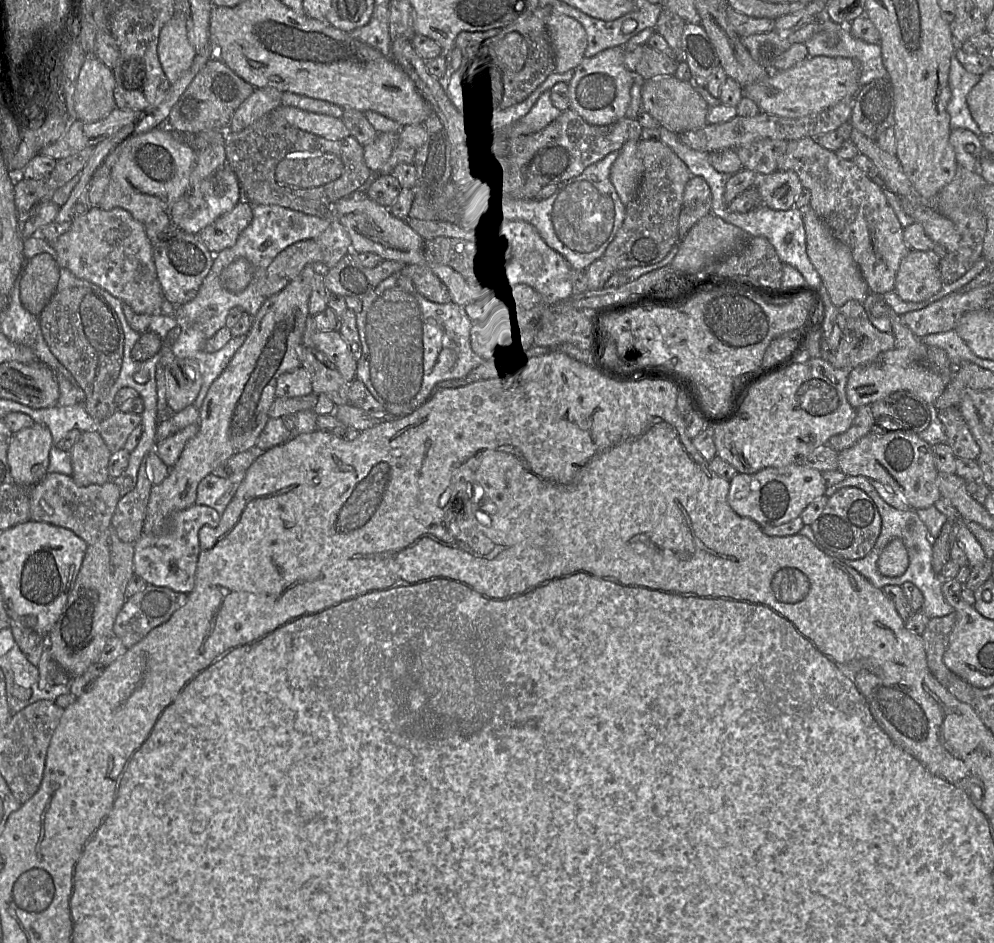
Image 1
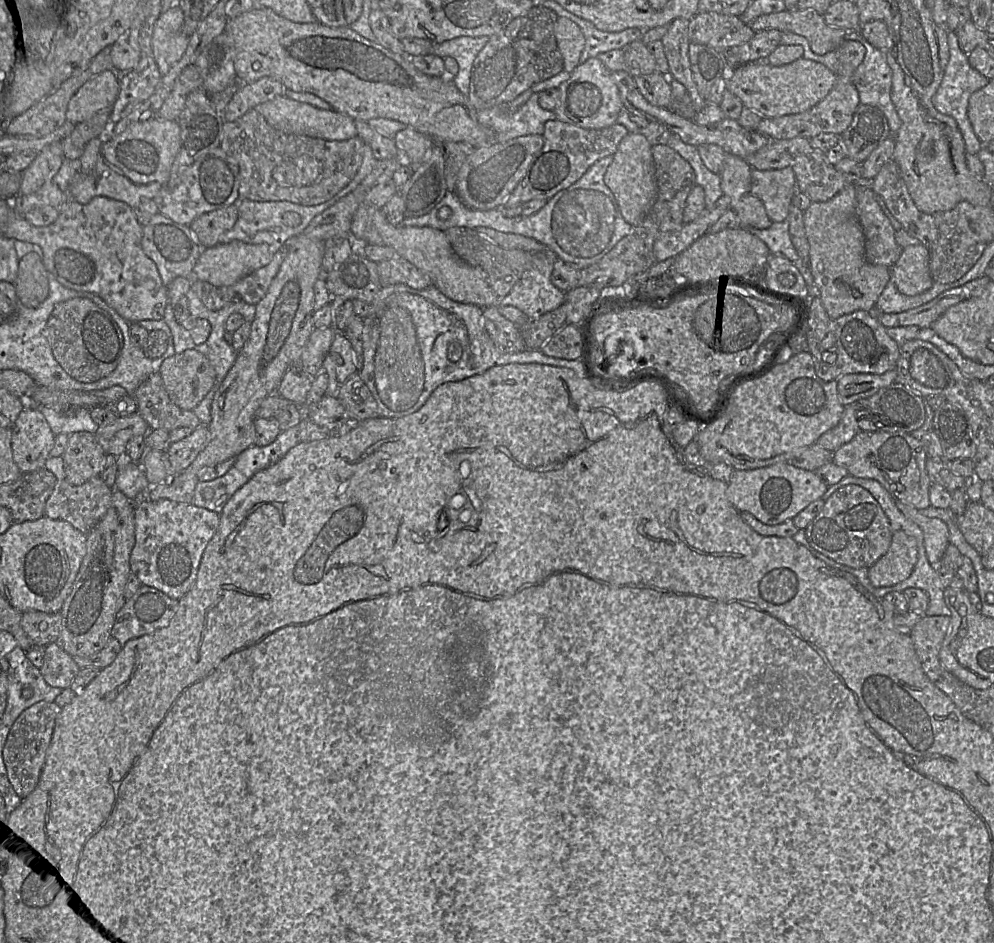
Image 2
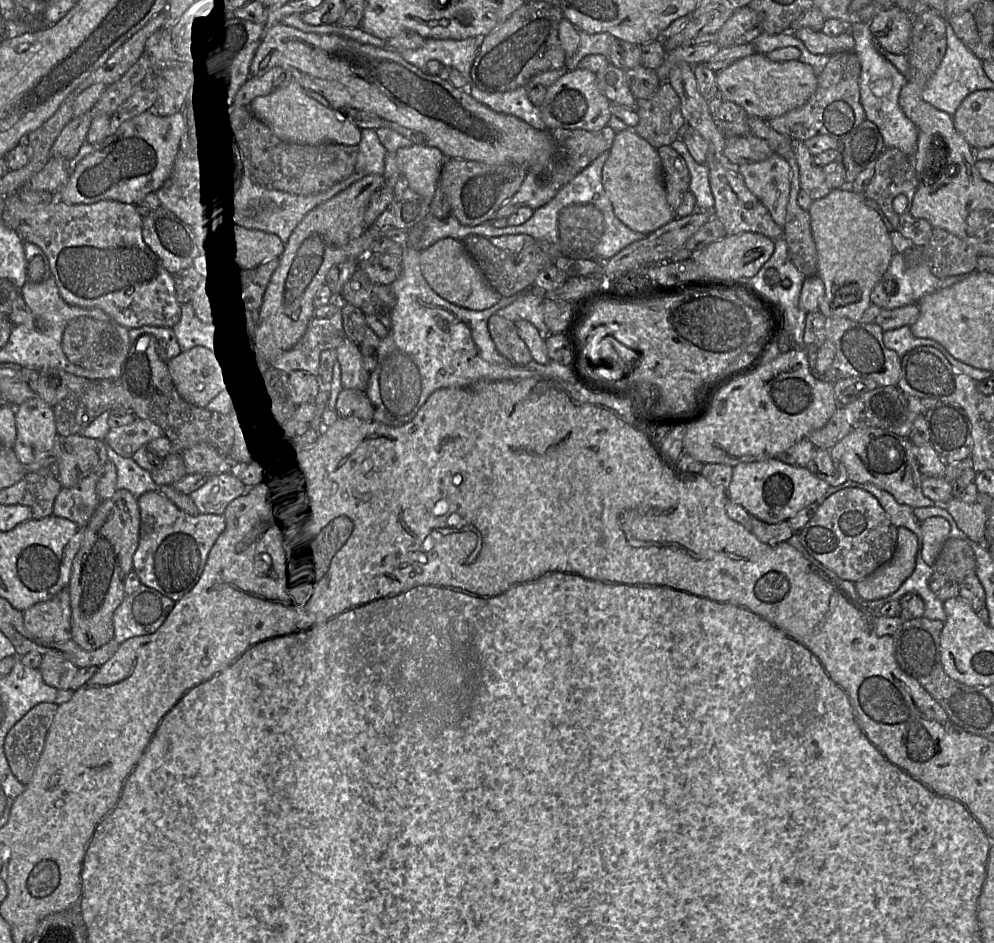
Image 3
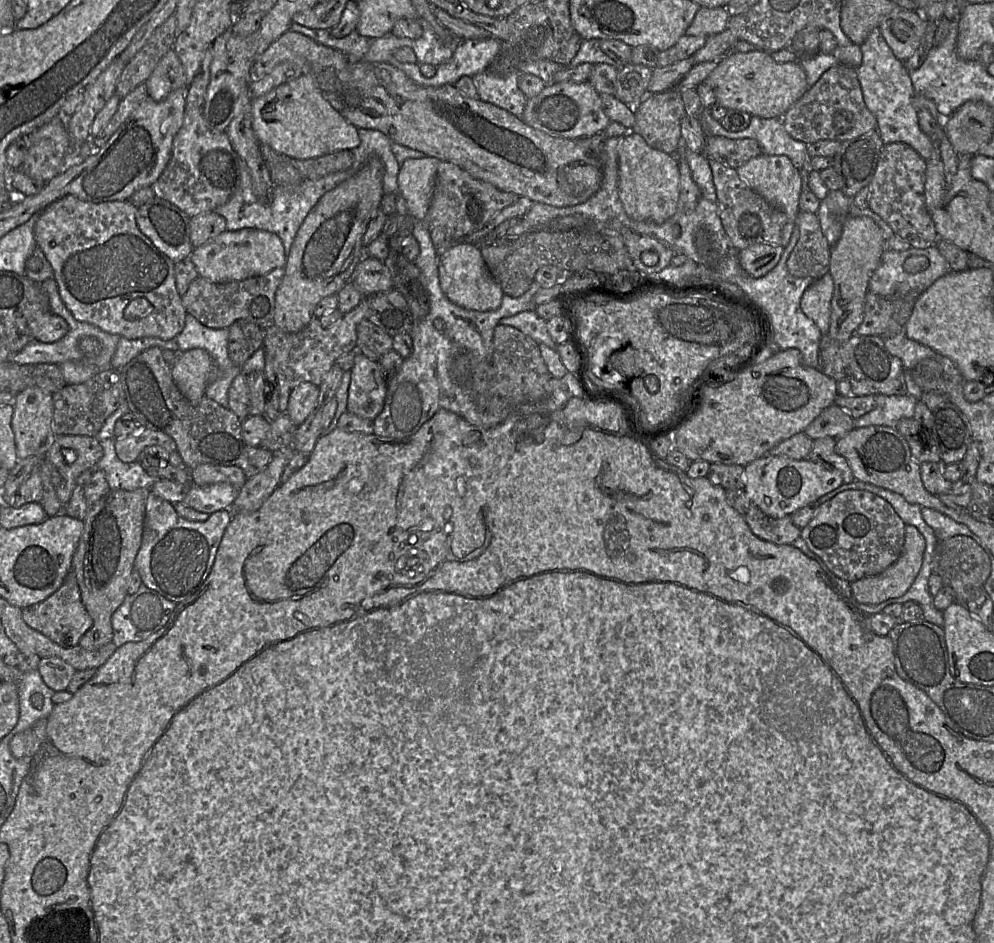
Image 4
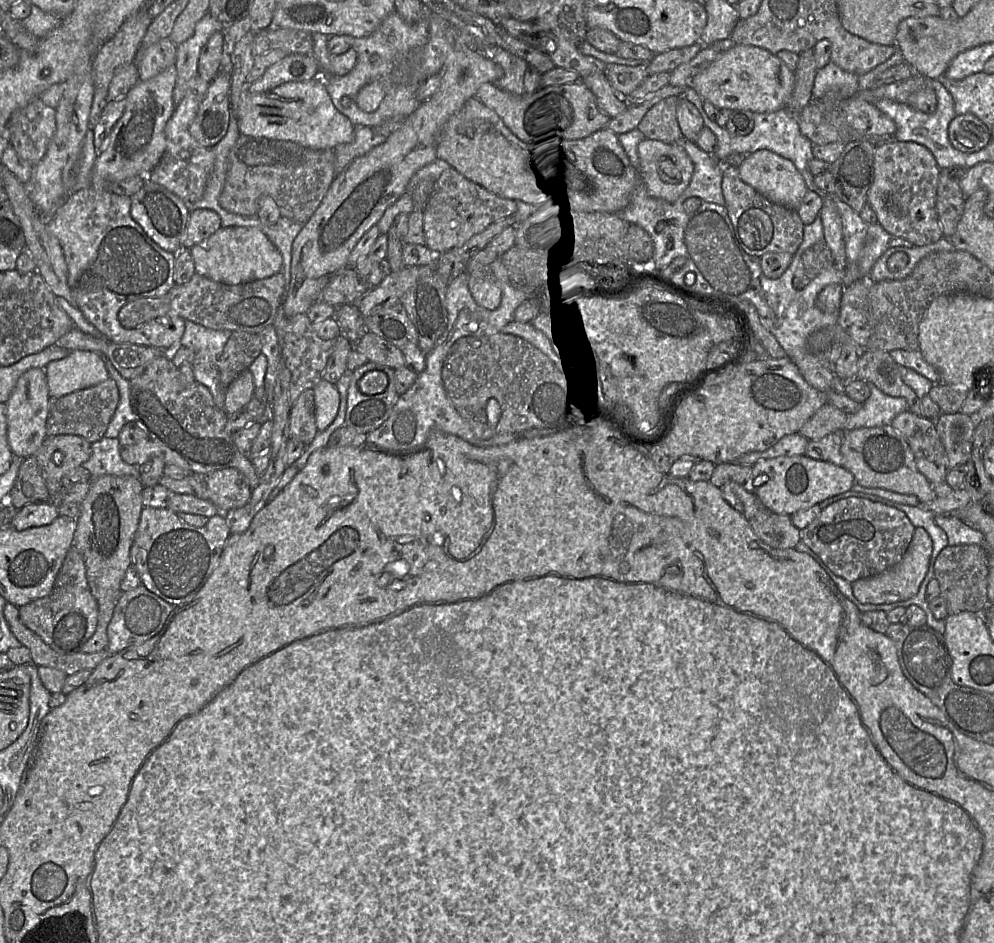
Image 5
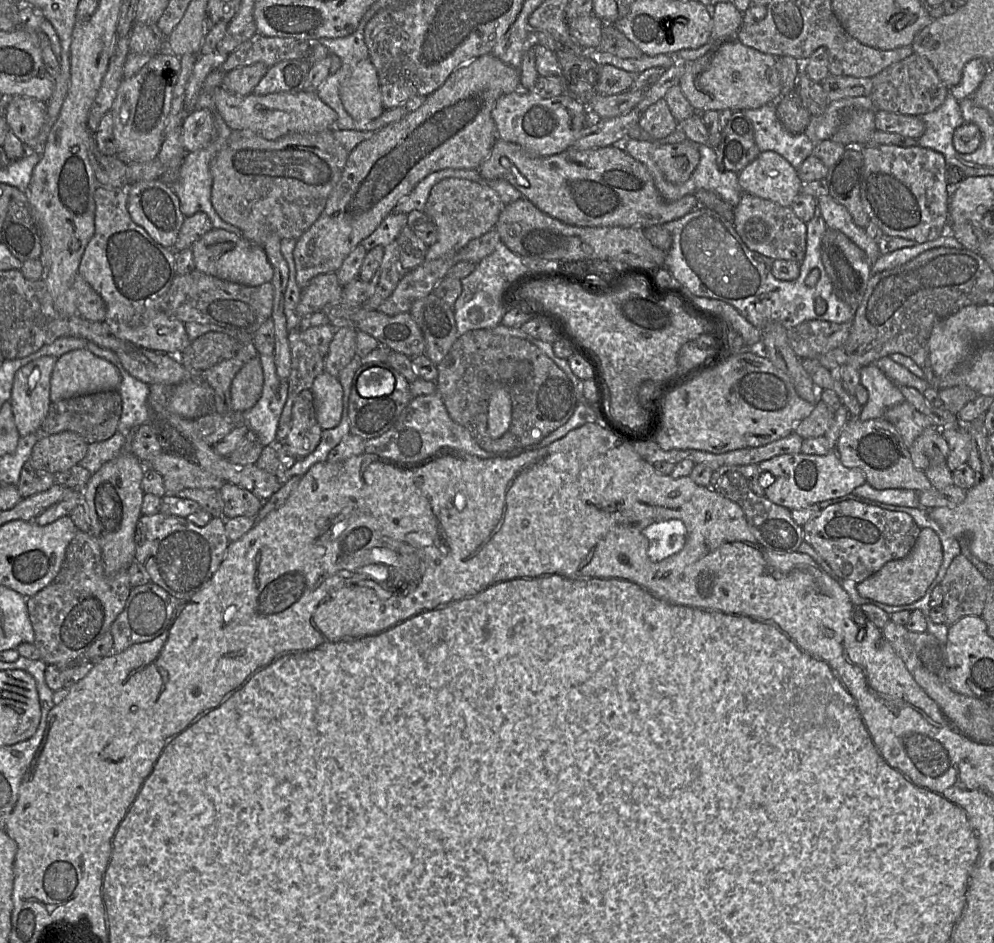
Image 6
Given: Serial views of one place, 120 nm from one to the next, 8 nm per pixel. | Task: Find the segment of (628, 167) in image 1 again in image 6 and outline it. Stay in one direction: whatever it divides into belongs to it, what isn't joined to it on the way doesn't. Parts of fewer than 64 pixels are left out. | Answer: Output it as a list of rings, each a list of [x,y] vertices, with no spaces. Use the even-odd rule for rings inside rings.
[[[688,139],[675,144],[659,144],[653,153],[653,160],[667,181],[682,184],[699,164],[699,144]]]

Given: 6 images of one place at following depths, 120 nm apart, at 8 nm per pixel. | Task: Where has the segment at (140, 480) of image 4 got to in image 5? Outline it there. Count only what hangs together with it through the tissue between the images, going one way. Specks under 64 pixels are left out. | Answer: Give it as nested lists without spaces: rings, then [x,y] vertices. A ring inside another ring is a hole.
[[[103,437],[92,443],[91,447],[92,454],[82,466],[89,470],[92,479],[103,475],[139,478],[139,466],[127,464],[121,458],[118,438]]]

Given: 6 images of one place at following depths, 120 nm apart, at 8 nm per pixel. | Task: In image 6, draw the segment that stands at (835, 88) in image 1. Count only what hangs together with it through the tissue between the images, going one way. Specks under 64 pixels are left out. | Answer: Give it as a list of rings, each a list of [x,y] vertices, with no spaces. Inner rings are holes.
[[[736,37],[716,42],[706,54],[690,61],[679,86],[696,112],[756,109],[781,97],[777,57],[741,43]]]

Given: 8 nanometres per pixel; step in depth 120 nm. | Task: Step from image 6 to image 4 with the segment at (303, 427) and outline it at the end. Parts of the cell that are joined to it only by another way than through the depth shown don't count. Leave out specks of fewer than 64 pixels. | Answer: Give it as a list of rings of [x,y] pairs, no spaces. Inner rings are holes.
[[[303,382],[290,389],[286,414],[298,427],[317,406],[319,388],[311,382]]]

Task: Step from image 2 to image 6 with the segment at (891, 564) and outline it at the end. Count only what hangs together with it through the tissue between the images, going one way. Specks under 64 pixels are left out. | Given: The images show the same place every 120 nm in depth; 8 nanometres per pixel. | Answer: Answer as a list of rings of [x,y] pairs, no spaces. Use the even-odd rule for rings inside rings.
[[[923,528],[907,556],[884,564],[877,572],[857,583],[860,596],[886,605],[912,604],[921,599],[935,579],[942,564],[943,550],[940,539],[930,528]]]

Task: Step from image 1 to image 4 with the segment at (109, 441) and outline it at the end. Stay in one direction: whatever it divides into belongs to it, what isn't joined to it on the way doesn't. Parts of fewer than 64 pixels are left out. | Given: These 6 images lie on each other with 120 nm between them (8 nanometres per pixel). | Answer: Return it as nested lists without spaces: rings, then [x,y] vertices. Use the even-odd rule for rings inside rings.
[[[147,428],[142,431],[134,431],[126,437],[114,438],[114,441],[116,455],[123,463],[137,462],[141,452],[148,446],[160,446],[166,449],[169,453],[177,451],[175,442],[168,435]]]

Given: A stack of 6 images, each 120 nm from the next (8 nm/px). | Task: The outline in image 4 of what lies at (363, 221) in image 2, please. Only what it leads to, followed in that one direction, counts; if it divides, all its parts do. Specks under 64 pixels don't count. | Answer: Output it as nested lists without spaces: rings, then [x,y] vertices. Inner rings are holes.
[[[458,242],[441,252],[438,276],[443,293],[462,308],[487,312],[497,310],[502,303],[504,292],[492,276],[477,244]]]

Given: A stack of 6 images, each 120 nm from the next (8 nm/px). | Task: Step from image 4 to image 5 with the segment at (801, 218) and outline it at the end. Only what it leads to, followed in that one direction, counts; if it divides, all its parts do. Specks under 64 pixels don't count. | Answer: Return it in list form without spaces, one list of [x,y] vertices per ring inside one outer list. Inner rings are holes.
[[[820,242],[807,249],[795,271],[793,286],[802,288],[807,281],[834,265],[832,253],[826,242]]]

